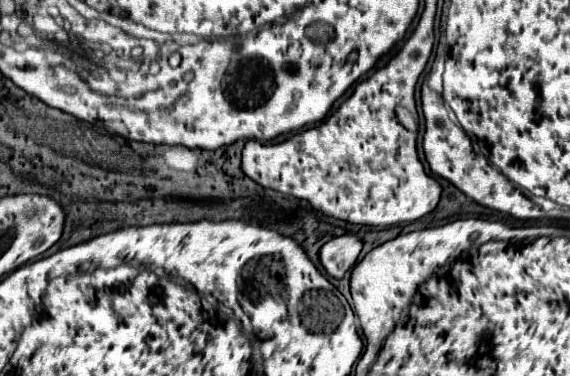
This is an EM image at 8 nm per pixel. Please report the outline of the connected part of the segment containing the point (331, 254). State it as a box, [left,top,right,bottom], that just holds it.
[321,234,363,278]

